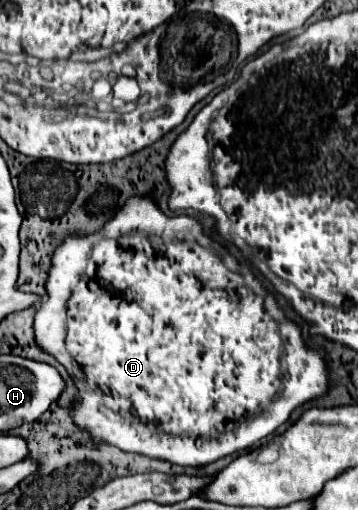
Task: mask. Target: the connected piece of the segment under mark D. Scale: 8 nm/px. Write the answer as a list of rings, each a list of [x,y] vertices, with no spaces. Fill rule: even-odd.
[[[134,196],[134,198],[130,198],[130,200],[126,202],[126,206],[124,206],[116,216],[114,216],[114,220],[110,220],[110,222],[104,226],[104,230],[102,230],[100,234],[94,234],[94,236],[82,236],[82,238],[76,238],[76,236],[72,236],[72,234],[70,234],[70,236],[62,242],[62,246],[56,250],[56,254],[54,254],[54,264],[52,264],[52,268],[50,268],[50,278],[48,278],[48,282],[46,282],[48,296],[46,296],[46,300],[40,304],[40,308],[38,308],[38,312],[36,312],[36,318],[34,318],[34,324],[36,324],[36,342],[42,346],[42,350],[46,350],[46,352],[50,352],[52,356],[56,356],[56,358],[58,358],[58,360],[60,360],[60,362],[70,370],[70,372],[73,373],[73,371],[76,370],[76,376],[74,376],[74,378],[80,378],[80,374],[82,374],[82,378],[84,378],[90,386],[92,386],[92,384],[96,384],[100,390],[110,390],[110,394],[112,394],[112,398],[114,398],[114,400],[104,402],[104,396],[100,396],[100,392],[96,392],[96,388],[88,388],[88,384],[84,384],[84,380],[78,380],[80,396],[78,396],[78,404],[72,408],[72,418],[74,418],[74,422],[76,422],[76,424],[80,424],[80,428],[86,428],[86,430],[92,434],[92,438],[94,438],[94,440],[98,440],[98,442],[106,442],[106,444],[112,444],[112,446],[118,446],[118,448],[122,448],[122,450],[126,450],[126,452],[140,452],[140,454],[146,454],[146,456],[150,456],[150,458],[154,458],[154,456],[156,456],[156,458],[162,458],[162,460],[168,460],[168,462],[174,462],[174,464],[180,464],[180,466],[210,464],[210,462],[214,462],[214,460],[218,460],[218,458],[222,458],[222,456],[226,456],[226,454],[232,454],[232,452],[236,452],[236,450],[242,450],[242,448],[252,446],[252,444],[256,444],[258,440],[266,438],[266,436],[268,436],[268,434],[272,434],[280,424],[284,424],[284,422],[288,420],[290,412],[292,412],[296,406],[300,406],[300,404],[308,402],[310,398],[318,398],[318,396],[322,396],[322,394],[328,390],[328,372],[326,372],[324,354],[322,354],[320,350],[308,350],[308,348],[302,344],[301,326],[287,319],[282,314],[283,312],[278,308],[274,298],[267,294],[264,302],[264,298],[262,298],[260,294],[256,294],[256,292],[250,288],[254,283],[260,284],[260,282],[254,277],[252,268],[250,268],[248,264],[240,264],[238,260],[235,259],[235,256],[230,253],[229,258],[224,256],[224,262],[222,262],[222,258],[220,258],[218,254],[212,254],[212,252],[210,252],[210,250],[217,253],[220,252],[222,255],[223,251],[223,247],[214,242],[211,236],[212,235],[207,235],[202,232],[202,226],[200,226],[198,222],[194,222],[192,218],[188,218],[188,216],[166,218],[150,198],[138,198],[138,196]]]

